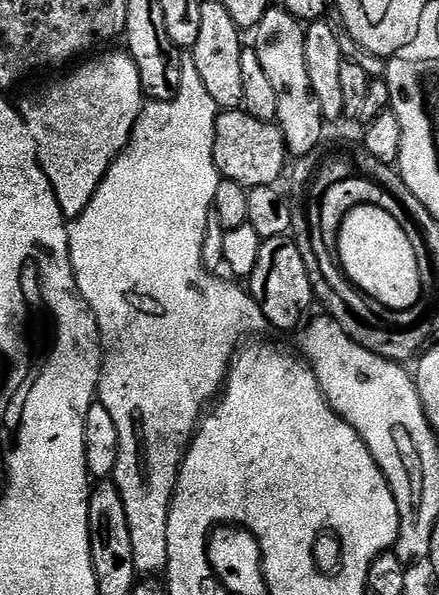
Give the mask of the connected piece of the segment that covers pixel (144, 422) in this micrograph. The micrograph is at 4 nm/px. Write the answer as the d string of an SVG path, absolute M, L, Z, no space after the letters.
M190 54L181 55L182 86L172 100L153 100L145 103L140 109L140 116L132 131L132 138L128 145L120 151L120 157L113 162L110 170L104 176L104 181L98 186L94 198L90 198L90 206L82 210L80 216L75 217L68 224L68 249L72 259L72 269L76 275L76 285L80 296L90 306L94 318L100 327L100 347L102 359L100 361L100 387L98 402L106 406L110 418L114 418L114 426L118 426L118 462L114 473L114 483L122 494L122 502L126 506L126 522L130 522L130 546L134 546L134 566L137 573L152 578L155 572L163 573L168 566L168 511L172 505L172 492L176 489L176 476L180 472L180 464L188 450L189 443L206 412L206 405L217 399L223 389L228 369L237 355L236 343L269 327L268 319L262 314L258 302L251 291L239 288L231 279L219 280L216 274L205 268L202 262L202 242L207 226L207 215L212 211L214 194L221 182L221 174L216 169L212 157L214 146L214 126L218 109L214 98L202 86L202 78L198 74L198 66L194 66L194 58Z

